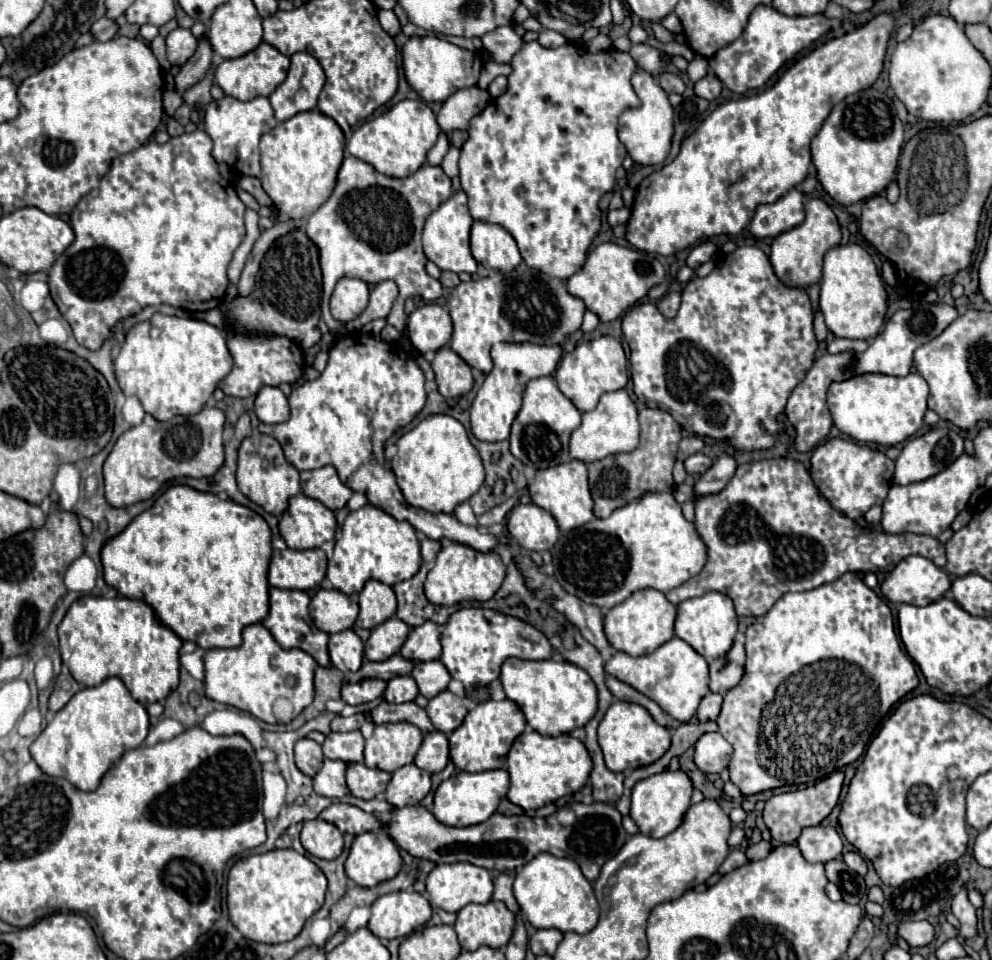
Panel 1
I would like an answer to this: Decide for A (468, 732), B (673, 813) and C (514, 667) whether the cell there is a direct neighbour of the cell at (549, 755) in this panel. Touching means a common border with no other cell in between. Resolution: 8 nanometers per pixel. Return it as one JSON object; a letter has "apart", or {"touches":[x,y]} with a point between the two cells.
{"A":{"touches":[511,745]},"B":"apart","C":{"touches":[546,735]}}

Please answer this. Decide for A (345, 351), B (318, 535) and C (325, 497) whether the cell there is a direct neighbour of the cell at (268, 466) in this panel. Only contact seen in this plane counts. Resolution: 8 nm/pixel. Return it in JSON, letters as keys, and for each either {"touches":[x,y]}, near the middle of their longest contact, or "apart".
{"A":{"touches":[281,448]},"B":{"touches":[287,502]},"C":{"touches":[299,482]}}

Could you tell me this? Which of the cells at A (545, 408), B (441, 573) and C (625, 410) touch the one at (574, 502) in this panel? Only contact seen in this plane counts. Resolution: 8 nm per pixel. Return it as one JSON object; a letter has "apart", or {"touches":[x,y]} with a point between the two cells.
{"A":{"touches":[551,465]},"B":"apart","C":{"touches":[579,460]}}

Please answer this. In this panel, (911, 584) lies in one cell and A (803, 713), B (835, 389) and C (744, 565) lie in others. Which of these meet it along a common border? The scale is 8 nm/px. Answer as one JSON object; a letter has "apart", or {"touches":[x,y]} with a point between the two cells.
{"A":{"touches":[881,595]},"B":"apart","C":{"touches":[916,554]}}

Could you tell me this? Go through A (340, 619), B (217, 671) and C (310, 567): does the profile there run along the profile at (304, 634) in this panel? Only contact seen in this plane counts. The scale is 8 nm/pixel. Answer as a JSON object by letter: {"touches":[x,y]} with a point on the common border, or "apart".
{"A":{"touches":[311,619]},"B":{"touches":[290,648]},"C":{"touches":[289,588]}}

